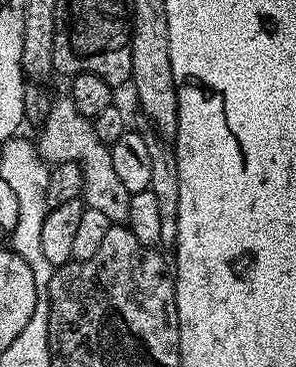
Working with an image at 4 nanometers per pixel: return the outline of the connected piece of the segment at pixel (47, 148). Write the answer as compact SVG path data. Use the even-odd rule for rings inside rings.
M62 95L62 98L55 100L48 117L37 130L38 139L36 146L39 156L47 163L69 162L76 159L76 163L82 168L82 196L81 200L87 206L103 215L108 215L112 223L126 223L130 220L130 198L131 193L124 183L116 175L112 167L112 155L110 146L105 145L96 135L93 120L80 111L70 102L69 96ZM58 157L58 158L57 158Z

